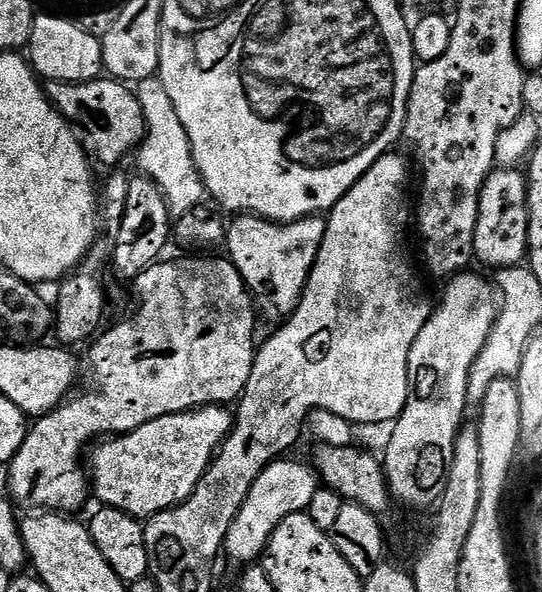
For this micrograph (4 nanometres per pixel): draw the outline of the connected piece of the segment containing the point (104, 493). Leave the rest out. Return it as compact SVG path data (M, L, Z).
M199 406L183 414L160 416L160 420L152 420L132 432L119 434L95 445L94 455L92 450L88 458L88 478L92 483L93 497L95 494L103 507L131 514L139 520L149 520L155 514L179 506L188 500L188 496L192 496L196 484L200 484L204 472L222 449L222 441L233 430L236 418L228 411L226 406Z

